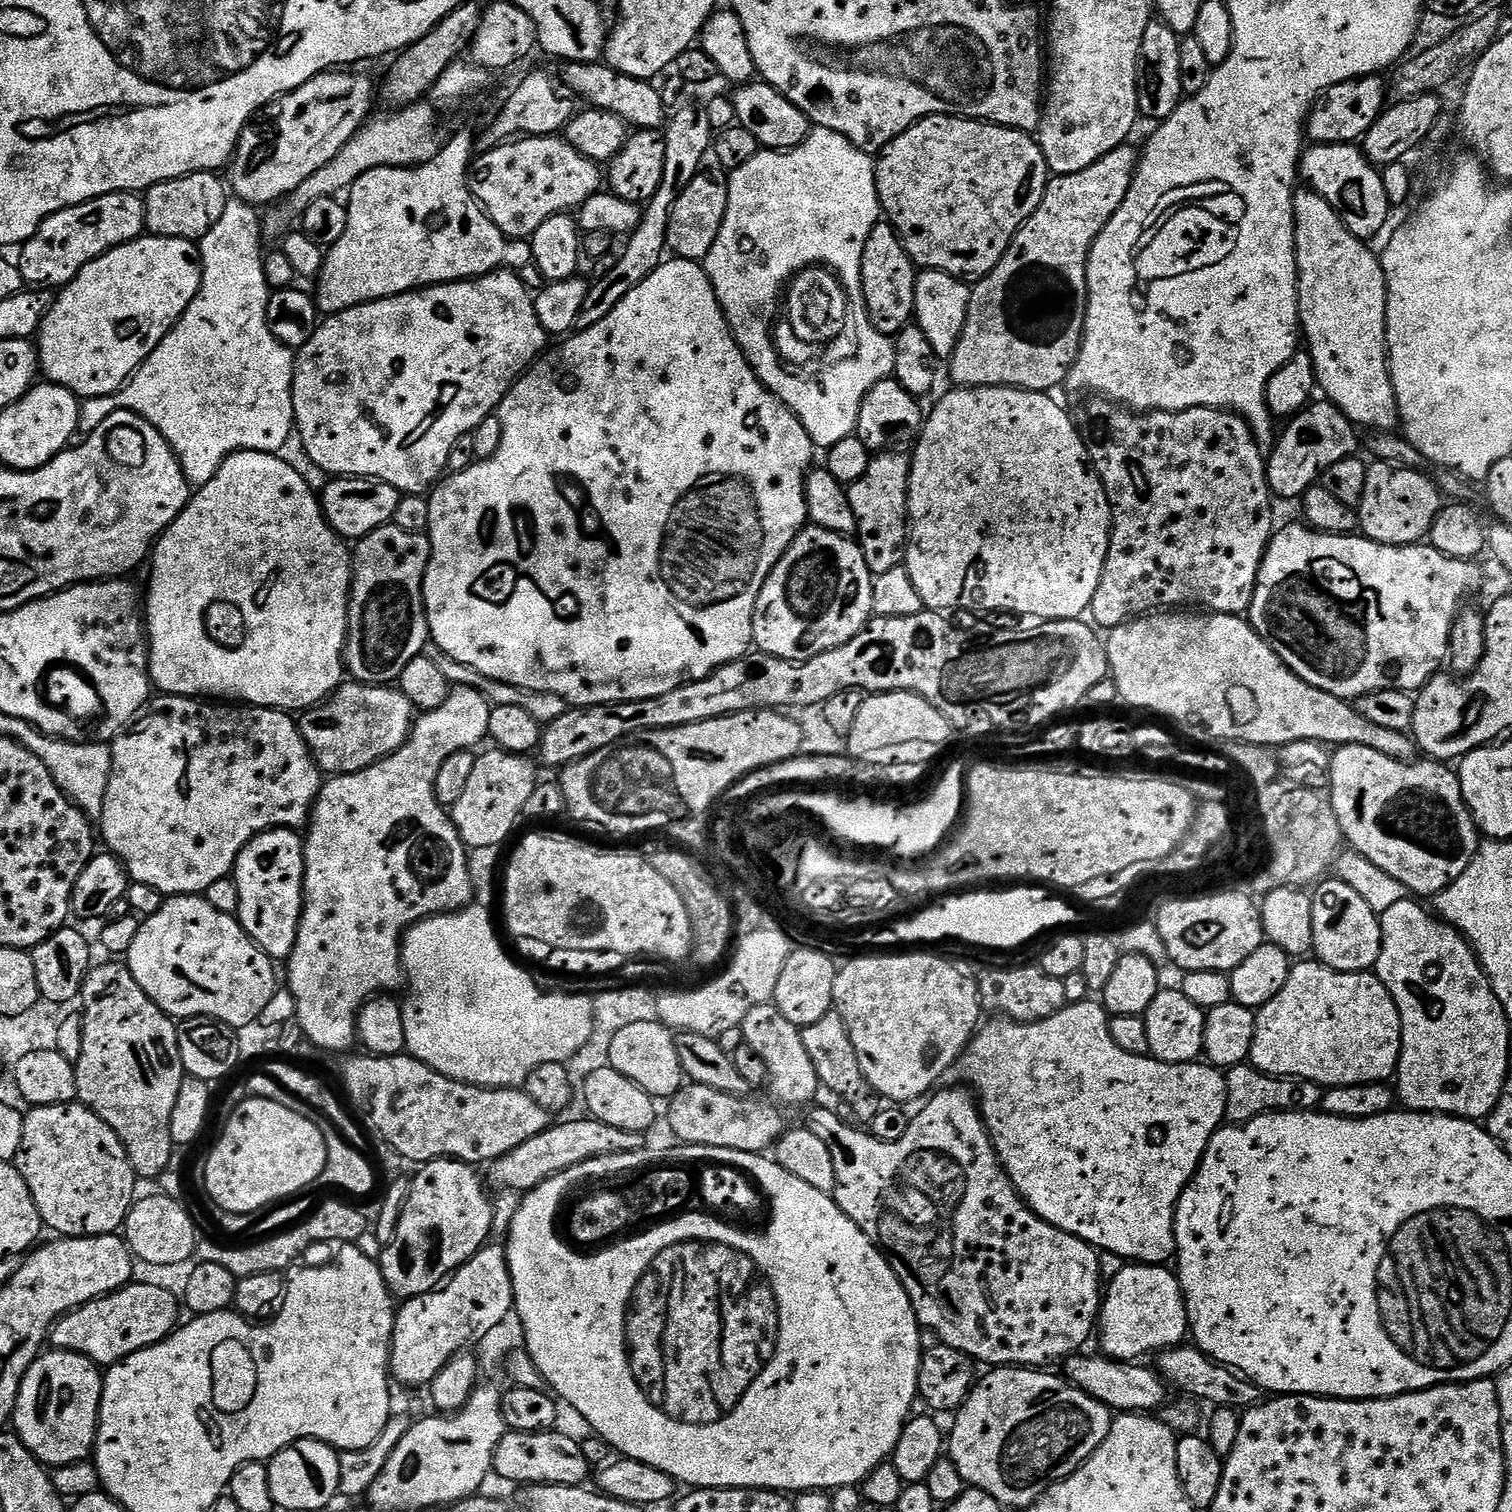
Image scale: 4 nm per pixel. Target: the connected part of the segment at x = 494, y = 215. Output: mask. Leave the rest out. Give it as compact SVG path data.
M559 135L525 136L481 151L469 167L468 188L477 204L494 222L494 226L498 226L498 230L502 230L511 239L527 241L534 230L546 222L546 218L571 213L585 204L595 192L601 191L602 168L593 160L578 154L578 150L574 150L574 146L570 146Z

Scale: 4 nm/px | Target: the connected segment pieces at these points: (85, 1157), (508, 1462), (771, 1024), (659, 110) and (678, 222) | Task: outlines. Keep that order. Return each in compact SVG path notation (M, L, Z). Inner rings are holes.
M79 1102L29 1107L22 1126L22 1146L18 1146L14 1163L26 1186L30 1186L30 1194L34 1198L34 1206L38 1206L43 1227L53 1228L56 1231L53 1233L60 1238L119 1233L138 1196L138 1177L118 1134L114 1134L114 1130L110 1130L102 1118Z
M561 1430L542 1432L505 1431L498 1442L492 1459L492 1472L504 1480L513 1480L519 1486L529 1484L578 1484L583 1485L590 1471L586 1454L582 1454L580 1440L567 1436Z
M769 1002L762 1006L754 1006L754 1010L750 1010L750 1014L746 1014L742 1027L744 1042L754 1046L758 1058L762 1058L762 1062L766 1062L766 1070L768 1071L766 1088L767 1091L772 1091L773 1098L780 1104L789 1104L792 1108L798 1107L799 1104L804 1104L803 1106L811 1105L815 1101L812 1099L815 1098L816 1091L821 1091L822 1085L818 1074L814 1070L814 1062L810 1062L810 1054L806 1054L806 1046L802 1046L800 1029L794 1026L794 1022L782 1018L782 1014L776 1008L775 1003Z
M603 62L594 64L569 63L565 68L568 69L565 70L564 76L562 75L562 80L567 91L581 101L584 99L585 105L618 114L636 130L659 129L665 123L664 100L652 89L651 83L623 76L621 72L615 72L613 68L609 68Z
M703 169L696 175L672 207L667 226L667 249L677 259L703 261L710 252L710 247L714 246L718 230L721 229L726 203L729 202L728 176L721 169L713 169Z

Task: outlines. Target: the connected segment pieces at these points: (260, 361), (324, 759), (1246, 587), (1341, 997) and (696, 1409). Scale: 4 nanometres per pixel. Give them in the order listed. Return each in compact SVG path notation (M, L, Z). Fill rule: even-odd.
M235 198L228 199L226 210L222 210L222 218L218 218L218 222L214 222L212 229L198 242L201 274L200 289L194 298L194 302L190 302L190 306L184 311L182 318L165 334L162 342L158 342L155 350L132 373L132 379L120 391L114 392L110 396L99 396L93 400L84 400L81 403L79 427L81 433L87 434L98 430L98 426L102 426L102 422L106 422L106 418L110 418L110 414L114 414L115 412L133 412L134 414L138 414L142 418L146 418L146 422L150 422L150 426L154 426L158 430L158 434L162 434L162 438L166 438L166 442L172 447L174 454L180 460L180 465L186 474L189 485L192 486L199 486L210 482L210 478L214 478L214 474L227 456L232 456L236 452L279 453L281 451L280 447L291 436L293 439L296 415L294 414L294 398L292 397L292 379L294 378L296 362L293 349L287 348L282 342L278 342L278 338L274 338L274 334L270 334L270 326L266 322L270 285L264 273L264 257L266 252L265 249L260 249L260 244L262 245L261 213L251 204Z
M345 682L327 700L299 717L300 733L321 773L345 776L361 772L394 754L412 732L412 703L395 687Z
M1088 398L1085 400L1088 401L1085 402L1084 409L1081 410L1080 416L1078 415L1078 427L1081 436L1084 437L1084 445L1088 448L1092 464L1096 467L1096 473L1100 475L1100 481L1104 483L1104 489L1108 495L1110 506L1112 507L1112 537L1110 538L1110 546L1106 554L1106 566L1102 570L1102 582L1098 582L1098 590L1094 590L1094 598L1092 599L1090 609L1091 623L1095 625L1097 629L1111 630L1128 623L1129 620L1147 616L1155 613L1157 610L1207 610L1212 614L1221 612L1227 616L1244 616L1248 608L1252 605L1258 570L1264 560L1264 552L1272 540L1272 533L1274 531L1274 523L1272 524L1272 503L1274 503L1274 497L1268 486L1268 470L1266 467L1265 453L1260 453L1263 452L1261 445L1256 443L1256 436L1250 430L1250 426L1246 423L1243 416L1234 412L1226 412L1223 408L1191 408L1185 412L1145 412L1143 414L1133 414L1129 409L1110 400L1103 398Z
M1312 958L1293 963L1286 986L1256 1012L1256 1033L1250 1063L1271 1076L1295 1076L1328 1088L1347 1084L1379 1084L1395 1077L1400 1067L1400 1015L1394 998L1371 971L1336 972Z
M697 1144L675 1147L645 1146L638 1152L623 1152L621 1156L600 1156L597 1160L587 1160L582 1165L582 1171L576 1174L581 1176L576 1176L573 1180L568 1174L551 1176L521 1199L518 1212L514 1214L514 1222L506 1237L506 1251L512 1279L514 1312L517 1317L520 1315L520 1324L524 1327L523 1347L548 1383L549 1389L561 1401L564 1399L592 1427L589 1429L607 1442L609 1449L616 1451L617 1448L620 1451L617 1453L629 1460L646 1462L646 1466L662 1470L681 1485L688 1484L684 1486L691 1486L693 1489L770 1488L774 1492L785 1494L809 1492L815 1488L835 1490L863 1485L865 1478L879 1464L885 1463L891 1457L904 1425L913 1415L912 1403L917 1403L918 1400L916 1387L922 1355L919 1344L922 1325L916 1318L916 1311L908 1291L904 1289L876 1243L836 1205L835 1199L829 1193L814 1190L814 1186L802 1182L802 1178L794 1178L794 1174L786 1171L775 1159L755 1152L739 1152L729 1148L711 1148ZM686 1156L716 1156L716 1160L732 1160L732 1164L744 1164L744 1168L756 1172L756 1176L764 1180L764 1188L772 1192L772 1200L776 1200L776 1220L772 1220L769 1236L742 1238L740 1231L732 1228L726 1228L722 1232L723 1235L729 1236L729 1239L744 1245L745 1251L753 1253L756 1260L760 1260L760 1264L765 1264L764 1268L768 1268L768 1276L760 1276L760 1288L756 1288L756 1280L752 1280L752 1284L748 1284L748 1280L740 1284L740 1267L734 1264L735 1257L726 1254L725 1251L719 1251L717 1254L705 1251L705 1263L716 1260L718 1269L716 1284L712 1284L708 1277L704 1277L700 1284L696 1284L694 1292L696 1296L700 1296L700 1304L684 1304L684 1300L674 1298L678 1282L677 1266L672 1266L672 1275L668 1276L668 1280L640 1280L644 1264L648 1264L648 1260L652 1260L654 1253L660 1252L664 1244L672 1243L672 1240L684 1240L684 1236L714 1234L714 1221L698 1218L686 1220ZM772 1260L780 1260L780 1264L776 1268L770 1268ZM704 1296L708 1296L708 1300L712 1300L716 1308L764 1308L764 1304L776 1304L776 1308L780 1308L780 1316L784 1316L784 1332L780 1332L780 1340L700 1340L700 1308L704 1308ZM670 1322L682 1322L678 1324L682 1330L674 1330L674 1334L678 1332L678 1338L682 1340L692 1338L688 1332L696 1332L694 1350L698 1360L694 1360L694 1354L682 1354L680 1374L674 1374L674 1370L670 1370L672 1366L678 1366L678 1362L666 1362L668 1360L666 1338L670 1338L668 1336L672 1332L670 1328L674 1328L674 1324Z

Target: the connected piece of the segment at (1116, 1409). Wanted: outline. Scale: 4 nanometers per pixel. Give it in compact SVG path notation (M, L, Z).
M1097 1354L1097 1356L1084 1355L1070 1356L1063 1361L1063 1375L1069 1384L1080 1388L1086 1394L1090 1394L1113 1413L1138 1412L1152 1414L1165 1403L1164 1388L1166 1389L1166 1384L1159 1371L1153 1370L1151 1367L1149 1367L1150 1369L1143 1368L1143 1363L1140 1362L1114 1360L1103 1354Z

